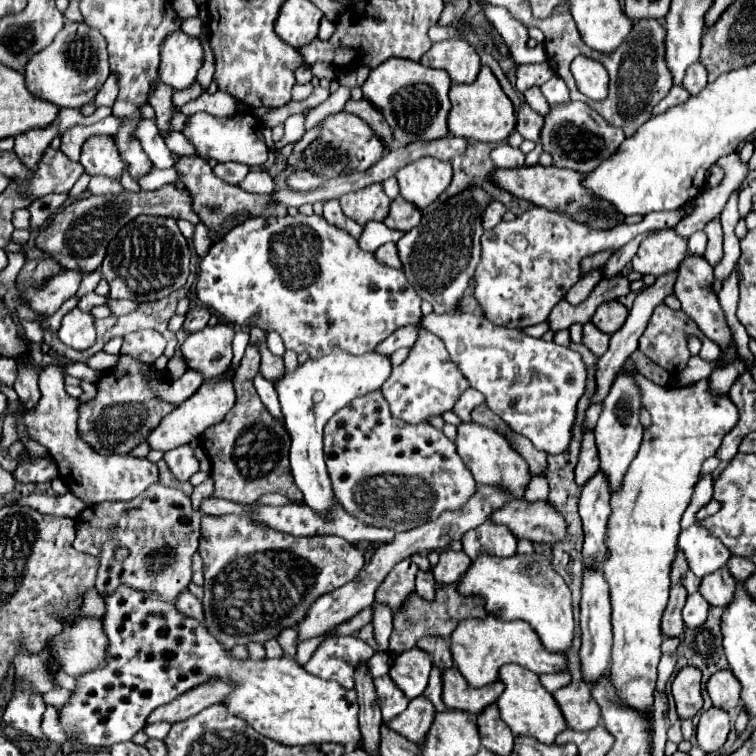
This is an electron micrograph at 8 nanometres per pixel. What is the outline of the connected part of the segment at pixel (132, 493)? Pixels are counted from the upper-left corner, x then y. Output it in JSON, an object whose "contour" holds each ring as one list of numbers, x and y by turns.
{"contour":[[50,366,40,372,40,404,36,412,26,412,24,422,28,426,30,436,50,450,58,466,60,478,66,482,68,490,80,498,86,506,104,502,104,500,130,500,136,498,144,486,158,482,158,468,156,464,148,462,146,458,134,456,100,456,92,450,88,442,80,438,78,432,78,408,80,402,66,394,64,378,60,368]]}

